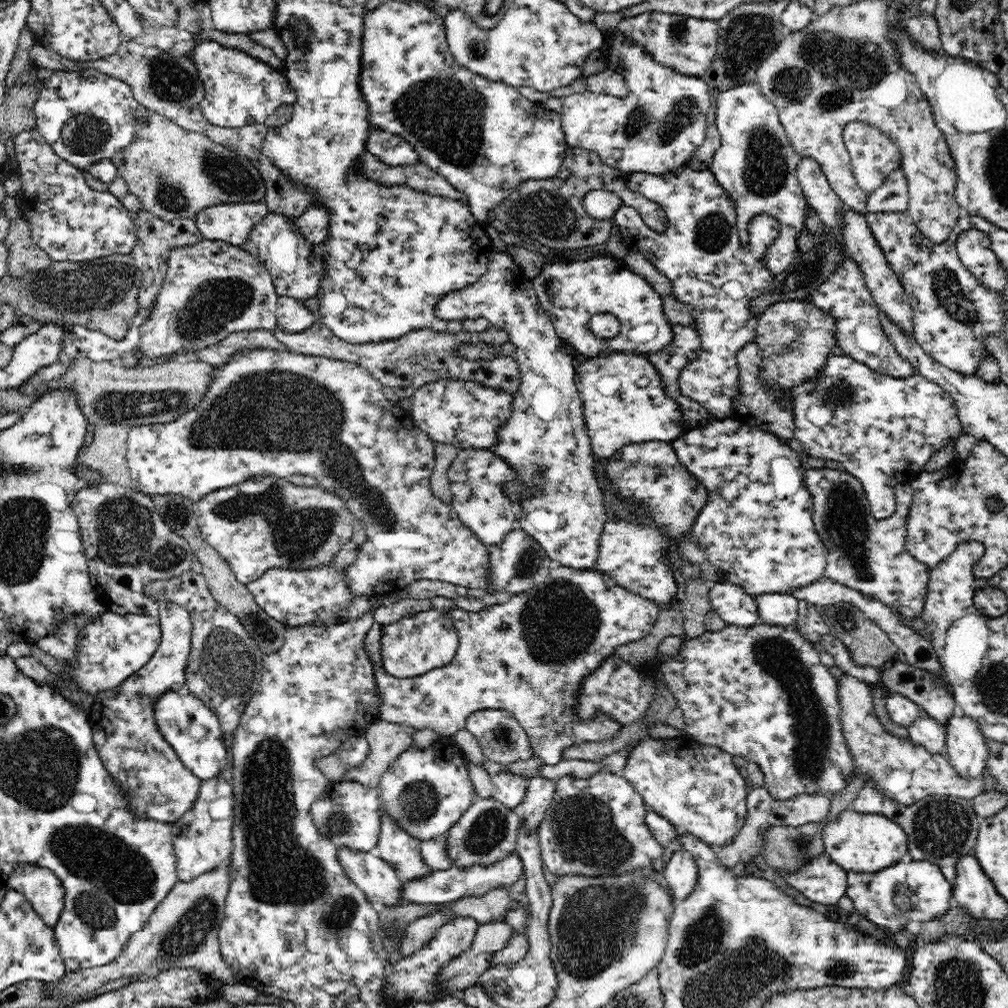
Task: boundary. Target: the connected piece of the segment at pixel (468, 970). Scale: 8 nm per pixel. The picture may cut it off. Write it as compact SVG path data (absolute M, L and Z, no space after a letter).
M495 921L477 928L472 946L466 949L452 962L448 962L442 970L443 988L446 988L448 995L460 995L465 989L476 985L477 977L486 972L491 966L491 958L495 952L506 948L507 942L514 936L511 925L502 921Z

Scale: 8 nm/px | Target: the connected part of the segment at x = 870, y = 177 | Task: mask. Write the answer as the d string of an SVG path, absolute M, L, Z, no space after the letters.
M860 122L848 124L843 128L843 141L851 158L853 175L858 186L866 193L876 190L892 171L901 166L899 148L872 125Z

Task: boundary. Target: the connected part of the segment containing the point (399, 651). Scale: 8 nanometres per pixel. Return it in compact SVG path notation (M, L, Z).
M435 608L382 625L381 633L380 650L383 668L388 674L399 679L422 676L435 668L450 664L459 645L458 633L452 624L452 619L448 619L444 611Z

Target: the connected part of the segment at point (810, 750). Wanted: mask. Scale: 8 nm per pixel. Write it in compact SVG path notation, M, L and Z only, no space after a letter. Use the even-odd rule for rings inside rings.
M762 622L746 628L727 624L722 630L716 632L706 631L695 638L689 638L685 635L682 637L682 646L676 654L669 657L668 655L662 656L658 654L657 657L653 658L653 662L659 666L659 670L663 674L663 681L676 699L678 708L684 714L683 735L688 736L697 743L712 745L712 747L720 748L720 751L732 756L738 755L748 762L757 764L761 768L762 774L764 774L763 788L776 800L790 800L794 796L818 794L832 798L847 787L849 784L848 772L852 772L853 757L849 753L848 746L845 743L844 732L842 732L837 679L830 673L829 668L820 661L818 646L810 643L794 626L775 627Z

